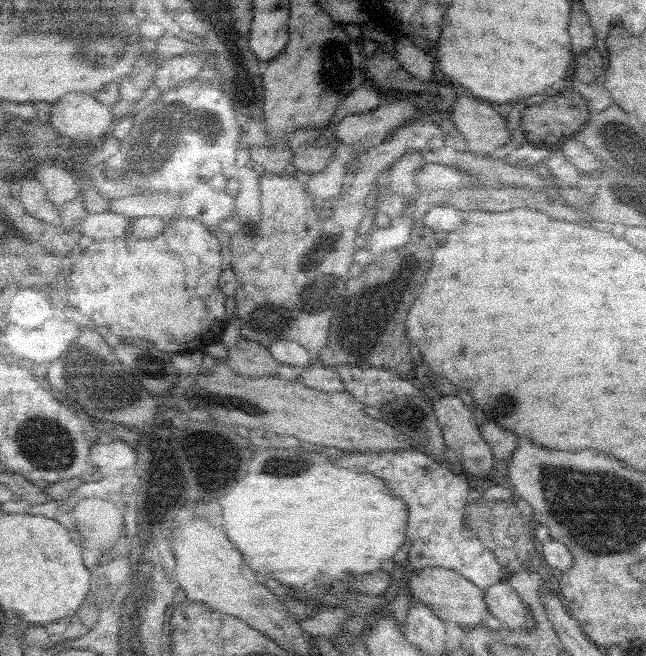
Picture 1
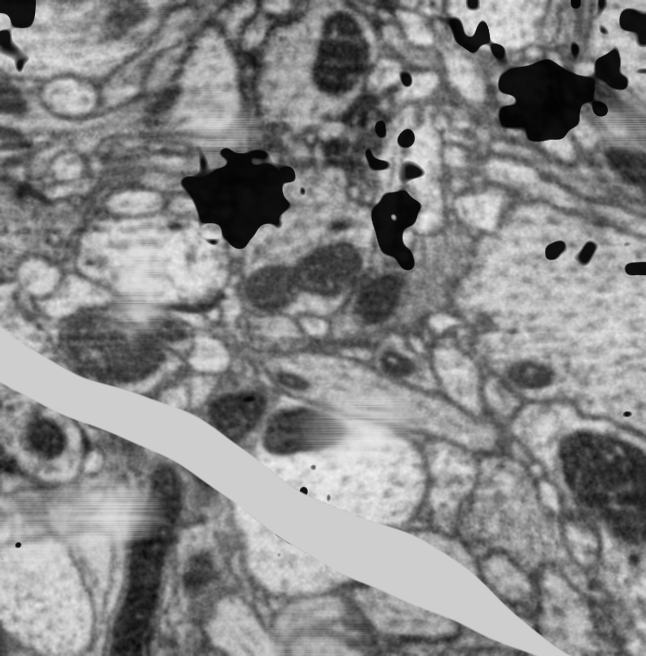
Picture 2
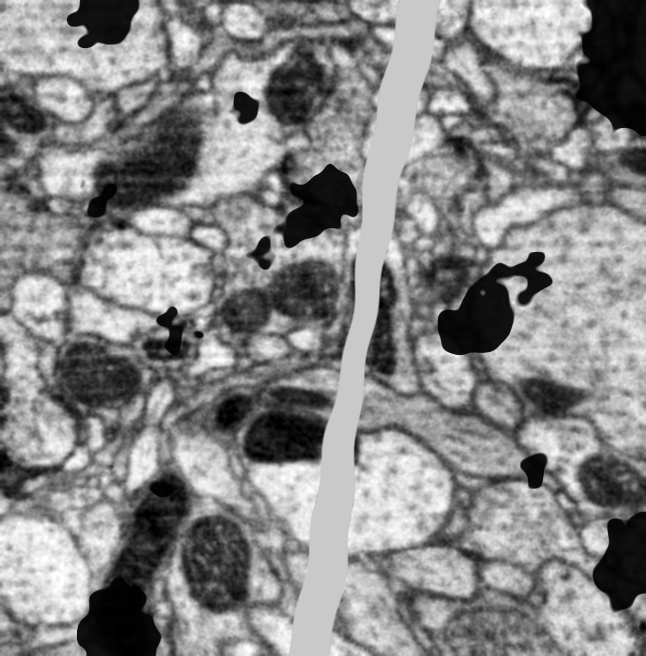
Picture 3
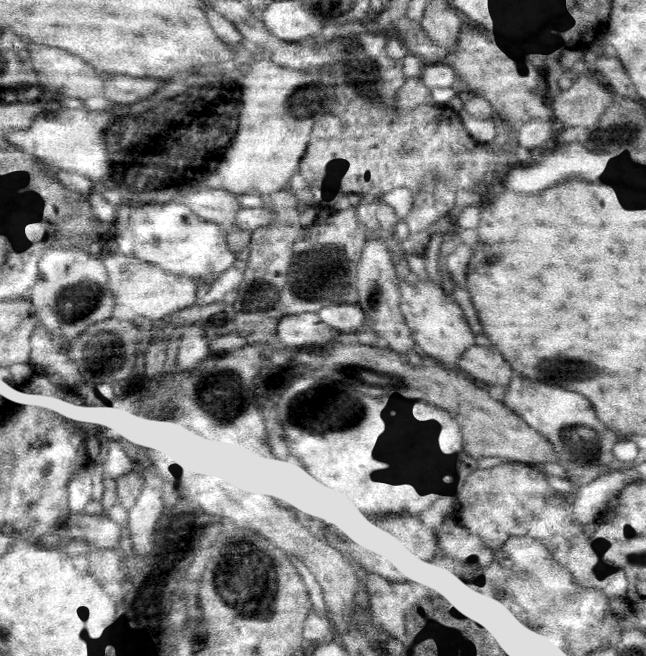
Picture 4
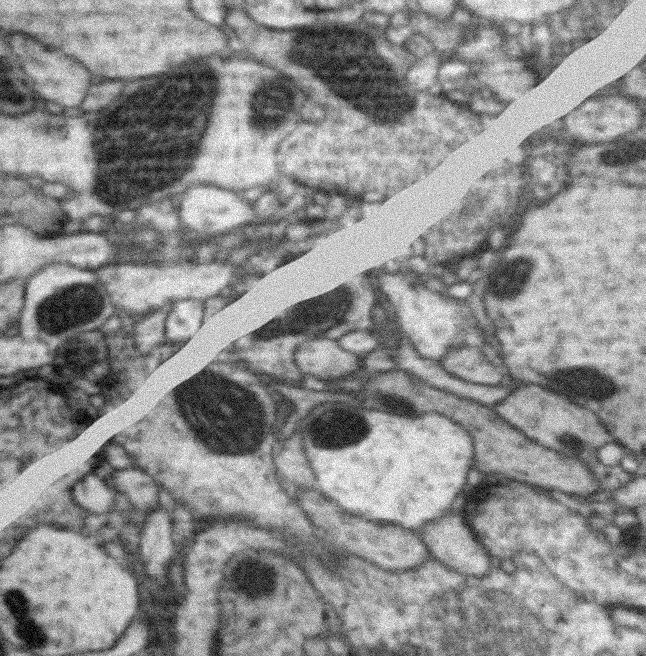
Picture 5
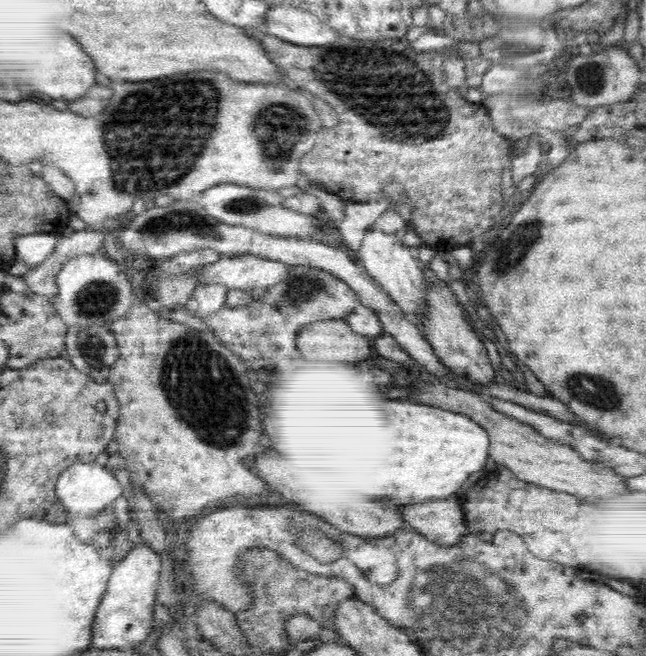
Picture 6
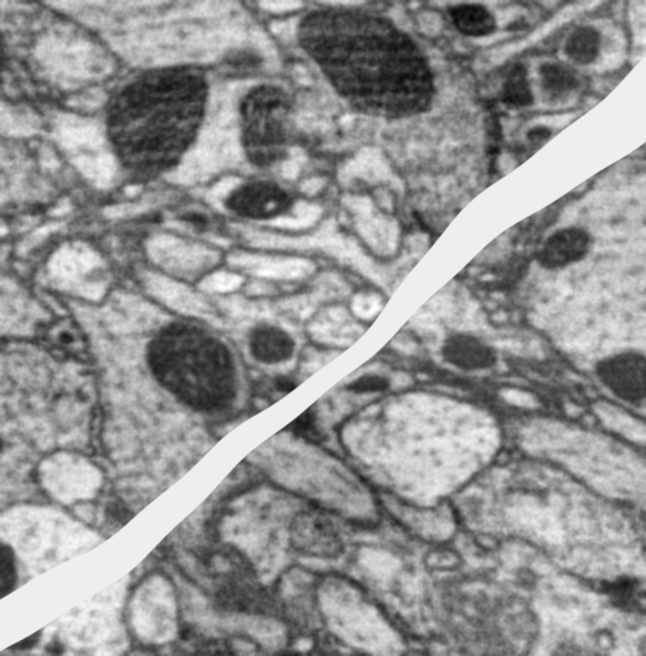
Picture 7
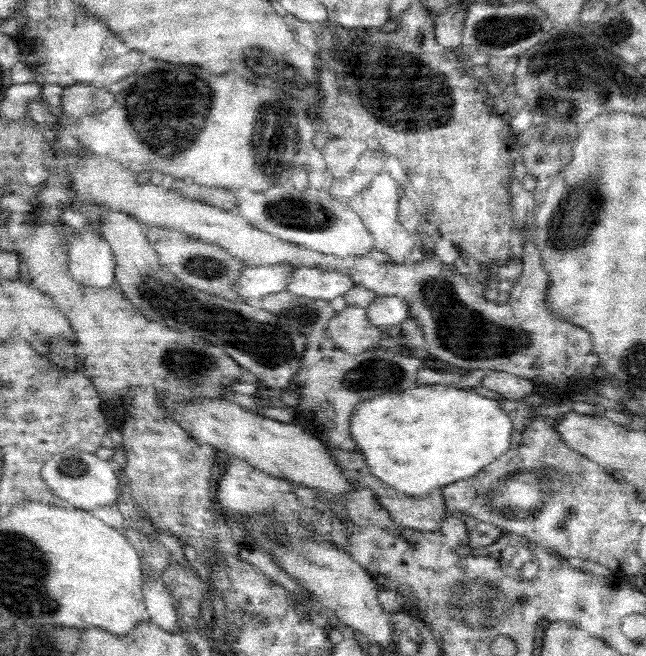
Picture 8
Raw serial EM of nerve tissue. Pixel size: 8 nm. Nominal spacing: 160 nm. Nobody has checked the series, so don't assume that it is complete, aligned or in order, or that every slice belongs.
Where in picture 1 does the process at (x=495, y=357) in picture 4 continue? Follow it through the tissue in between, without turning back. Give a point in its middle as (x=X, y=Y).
(x=503, y=445)

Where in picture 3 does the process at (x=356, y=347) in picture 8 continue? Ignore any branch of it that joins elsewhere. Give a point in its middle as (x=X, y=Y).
(x=263, y=348)

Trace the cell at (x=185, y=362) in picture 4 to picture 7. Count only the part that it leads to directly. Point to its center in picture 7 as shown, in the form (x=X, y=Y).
(x=224, y=281)

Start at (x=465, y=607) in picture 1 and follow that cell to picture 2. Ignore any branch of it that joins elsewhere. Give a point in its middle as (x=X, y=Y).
(x=411, y=611)

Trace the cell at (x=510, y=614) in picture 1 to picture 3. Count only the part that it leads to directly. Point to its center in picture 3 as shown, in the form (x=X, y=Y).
(x=499, y=575)

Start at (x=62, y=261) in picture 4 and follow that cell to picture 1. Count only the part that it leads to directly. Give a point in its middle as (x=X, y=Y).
(x=30, y=309)

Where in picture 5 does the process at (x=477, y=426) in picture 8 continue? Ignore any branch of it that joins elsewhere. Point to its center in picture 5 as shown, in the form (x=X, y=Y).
(x=404, y=469)

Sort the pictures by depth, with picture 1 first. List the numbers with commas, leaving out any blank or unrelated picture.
1, 2, 3, 4, 5, 6, 7, 8

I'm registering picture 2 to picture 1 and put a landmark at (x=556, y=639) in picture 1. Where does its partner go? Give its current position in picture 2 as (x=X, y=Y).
(x=580, y=650)

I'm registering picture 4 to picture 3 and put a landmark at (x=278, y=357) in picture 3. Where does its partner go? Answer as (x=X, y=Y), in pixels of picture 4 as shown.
(x=300, y=337)

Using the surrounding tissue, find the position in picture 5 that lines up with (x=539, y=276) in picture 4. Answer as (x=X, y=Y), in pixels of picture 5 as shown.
(x=541, y=297)

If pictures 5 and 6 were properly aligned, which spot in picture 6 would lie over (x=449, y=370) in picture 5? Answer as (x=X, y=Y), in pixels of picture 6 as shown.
(x=453, y=371)

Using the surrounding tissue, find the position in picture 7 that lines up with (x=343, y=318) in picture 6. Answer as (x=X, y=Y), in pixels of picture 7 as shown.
(x=335, y=312)

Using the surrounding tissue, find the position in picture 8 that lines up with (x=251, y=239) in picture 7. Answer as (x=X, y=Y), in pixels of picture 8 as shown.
(x=258, y=254)

